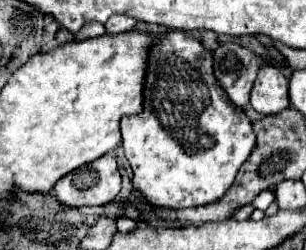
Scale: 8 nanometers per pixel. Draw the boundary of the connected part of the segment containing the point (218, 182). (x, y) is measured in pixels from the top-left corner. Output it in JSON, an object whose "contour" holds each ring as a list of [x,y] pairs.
{"contour":[[[168,31],[160,35],[148,49],[148,69],[144,79],[144,111],[120,119],[122,147],[134,171],[132,185],[142,191],[150,205],[186,209],[220,201],[240,165],[254,149],[256,135],[244,109],[232,105],[222,85],[214,77],[212,53],[200,41],[184,31]]]}

